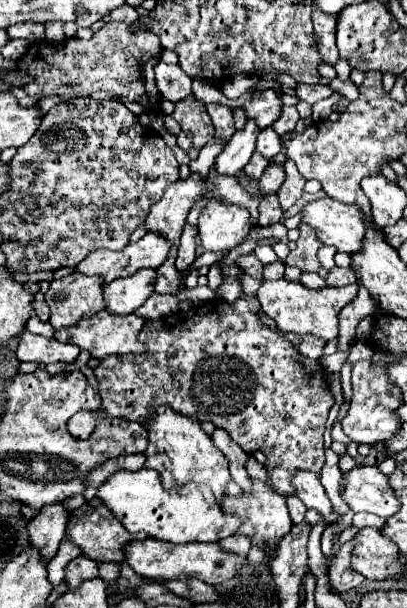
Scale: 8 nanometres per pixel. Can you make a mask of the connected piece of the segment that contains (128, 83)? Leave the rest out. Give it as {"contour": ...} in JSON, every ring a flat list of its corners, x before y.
{"contour":[[107,23,101,31,95,31,93,39,81,41,81,39,67,39,63,49,53,49,49,43,33,43,29,51,17,61,17,71,31,75,35,81,25,85,23,89,27,95,35,97,43,93,45,97,51,95,63,95,63,93,91,93,91,91,111,91,117,97,127,97,133,102,143,103,145,109,157,109,159,105,159,91,155,85,155,73,153,67,157,65,161,57,161,43,159,37,149,31,131,31,127,23]]}

